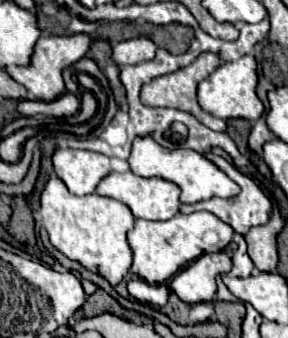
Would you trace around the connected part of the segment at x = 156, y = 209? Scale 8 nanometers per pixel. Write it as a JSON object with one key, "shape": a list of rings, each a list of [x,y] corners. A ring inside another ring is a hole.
{"shape":[[[110,159],[111,174],[107,178],[103,178],[97,186],[97,194],[99,196],[107,196],[107,198],[115,198],[119,202],[123,202],[125,206],[129,206],[129,210],[133,212],[135,218],[145,218],[145,220],[169,220],[179,212],[179,188],[167,180],[147,180],[141,176],[135,176],[129,167],[128,161],[121,159]]]}

